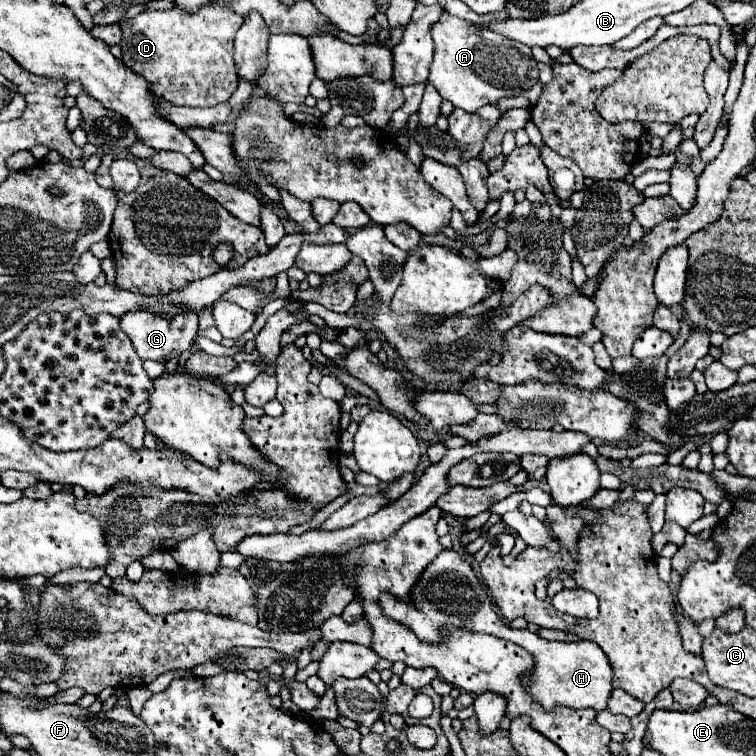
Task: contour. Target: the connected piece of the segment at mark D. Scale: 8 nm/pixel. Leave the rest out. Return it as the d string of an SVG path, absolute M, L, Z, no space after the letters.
M203 6L199 14L179 14L179 10L149 10L141 12L129 20L121 22L123 30L123 62L135 70L137 74L145 76L151 82L151 88L157 96L163 96L167 102L177 106L217 106L227 102L229 96L238 86L238 76L233 62L233 38L235 32L241 28L243 18L239 14L231 14L231 10L223 10L221 6Z

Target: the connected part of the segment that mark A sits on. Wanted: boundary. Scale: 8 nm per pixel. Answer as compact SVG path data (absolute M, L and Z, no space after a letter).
M443 12L433 30L435 58L431 64L429 82L437 86L443 100L449 100L455 108L477 112L485 104L495 104L501 98L519 96L519 92L531 90L539 80L537 60L529 46L505 42L501 34L493 30L479 30L473 22L461 20Z

